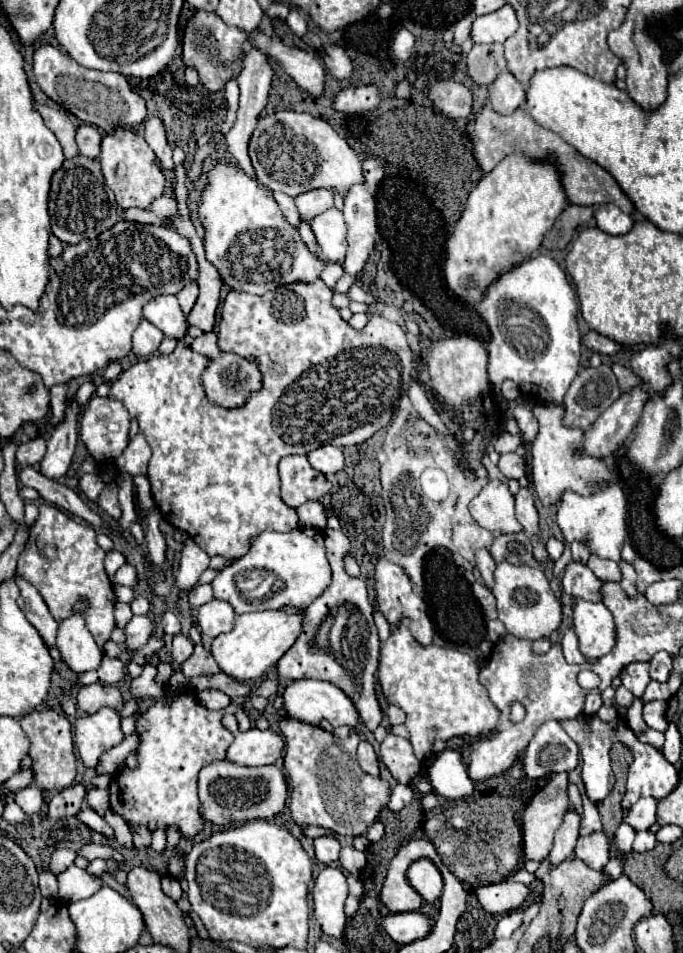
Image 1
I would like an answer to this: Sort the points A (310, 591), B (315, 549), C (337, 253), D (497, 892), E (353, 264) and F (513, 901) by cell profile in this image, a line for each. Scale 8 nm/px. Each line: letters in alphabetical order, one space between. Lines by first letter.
A B
C
D F
E

